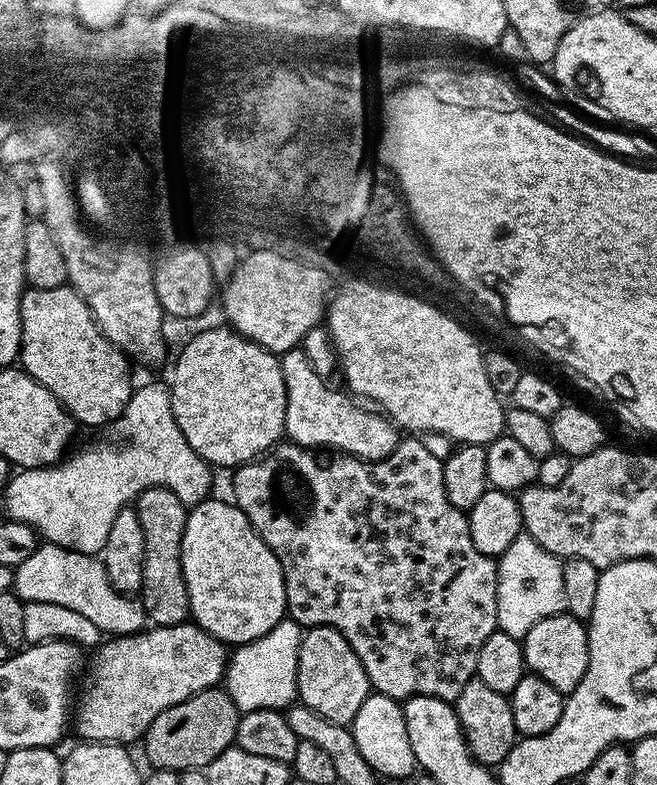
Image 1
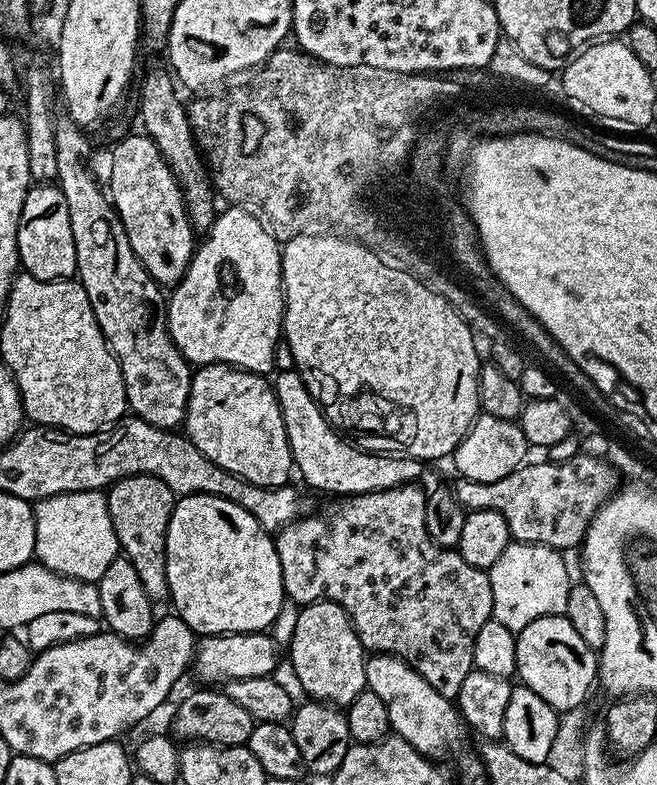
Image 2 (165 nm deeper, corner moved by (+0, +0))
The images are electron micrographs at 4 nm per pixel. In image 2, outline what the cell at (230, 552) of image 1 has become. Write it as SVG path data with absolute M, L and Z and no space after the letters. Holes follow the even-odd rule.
M194 493L192 496L182 496L177 499L170 518L170 526L166 532L166 576L170 604L176 607L173 608L175 615L182 617L186 626L190 626L193 632L201 637L228 636L232 632L262 632L271 629L272 625L276 623L281 606L286 603L284 583L282 582L282 566L276 553L275 539L242 506L226 497L210 493Z

